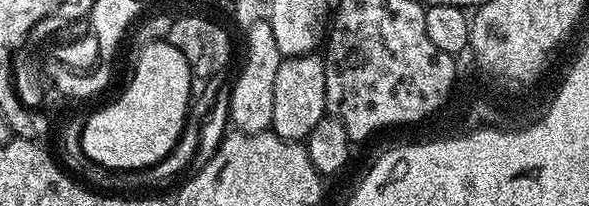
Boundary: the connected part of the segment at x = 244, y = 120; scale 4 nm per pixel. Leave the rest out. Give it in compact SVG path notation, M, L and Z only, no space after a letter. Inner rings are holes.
M267 21L249 25L244 33L245 47L249 52L229 95L229 119L236 130L246 131L250 135L270 130L273 126L271 109L275 109L275 73L279 73L283 56L275 43L272 26Z

